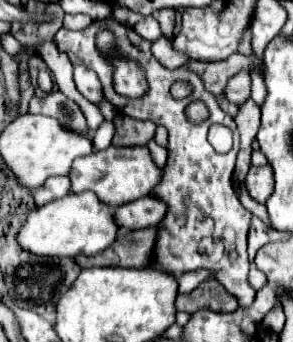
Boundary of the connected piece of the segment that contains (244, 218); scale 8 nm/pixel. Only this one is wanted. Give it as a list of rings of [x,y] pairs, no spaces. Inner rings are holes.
[[[97,20],[85,30],[67,30],[61,28],[53,36],[55,46],[69,56],[73,64],[83,64],[91,68],[101,86],[103,86],[103,96],[109,100],[119,112],[125,116],[130,116],[138,120],[151,120],[157,126],[165,126],[169,132],[169,160],[167,166],[163,168],[163,178],[161,184],[153,190],[157,198],[161,198],[165,204],[169,204],[169,212],[159,224],[159,234],[157,234],[157,246],[155,246],[155,266],[163,266],[173,274],[183,274],[189,270],[199,270],[199,268],[209,268],[215,272],[215,280],[237,300],[239,308],[245,308],[253,304],[255,300],[255,290],[247,282],[249,274],[249,260],[245,252],[247,244],[247,230],[249,230],[249,220],[251,212],[245,210],[235,196],[233,190],[233,168],[235,168],[235,158],[239,152],[239,132],[229,114],[225,114],[215,96],[205,90],[203,80],[191,72],[187,66],[179,66],[175,70],[169,70],[161,66],[155,56],[151,54],[151,42],[139,36],[131,26],[123,26],[117,20]],[[99,30],[113,30],[117,36],[117,46],[131,58],[135,58],[141,68],[145,70],[147,82],[149,82],[149,94],[141,100],[131,100],[115,94],[113,90],[113,78],[111,78],[111,64],[105,62],[95,46],[95,34]],[[175,80],[187,80],[195,86],[195,94],[191,94],[185,100],[173,100],[169,94],[169,88]],[[201,100],[209,116],[207,120],[193,124],[185,118],[185,106],[191,102]],[[211,124],[223,124],[233,130],[233,150],[229,154],[217,154],[213,146],[207,142],[207,132]]]

